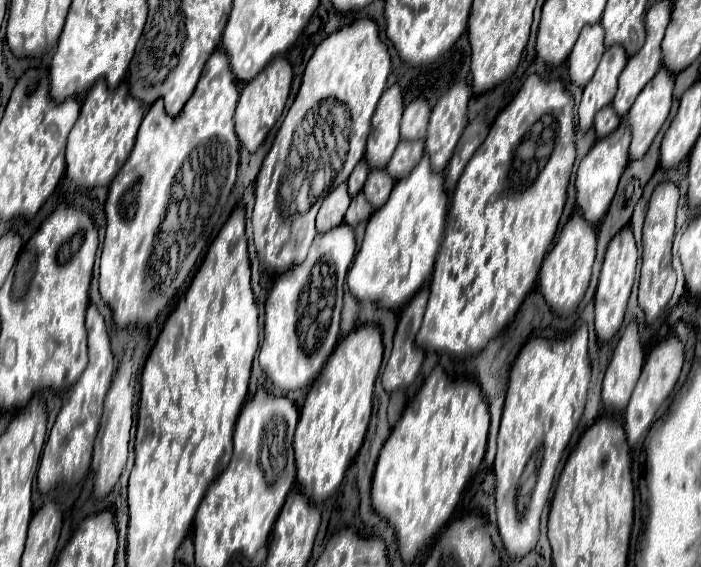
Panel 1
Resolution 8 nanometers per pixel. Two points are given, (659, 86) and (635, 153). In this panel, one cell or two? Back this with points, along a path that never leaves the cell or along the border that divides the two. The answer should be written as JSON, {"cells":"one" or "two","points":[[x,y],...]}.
{"cells":"one","points":[[644,120]]}

